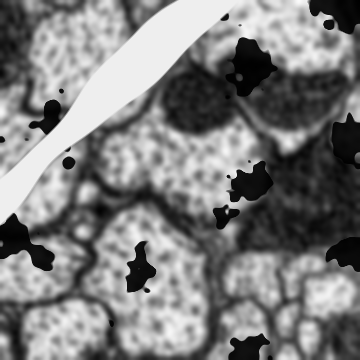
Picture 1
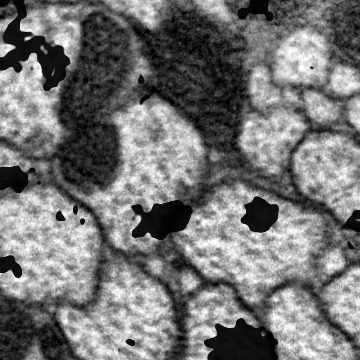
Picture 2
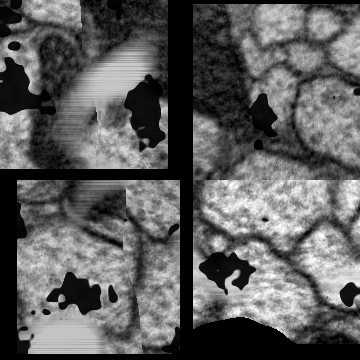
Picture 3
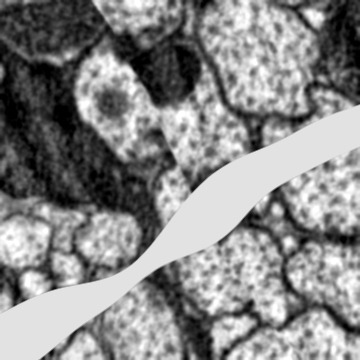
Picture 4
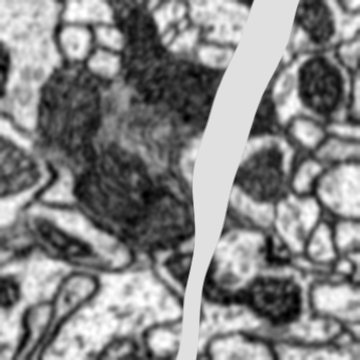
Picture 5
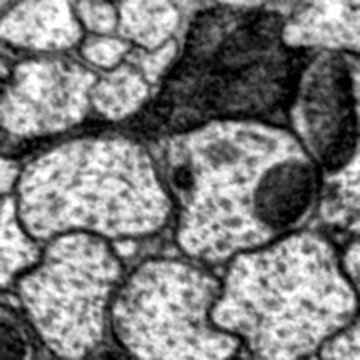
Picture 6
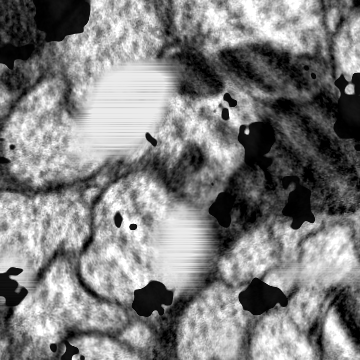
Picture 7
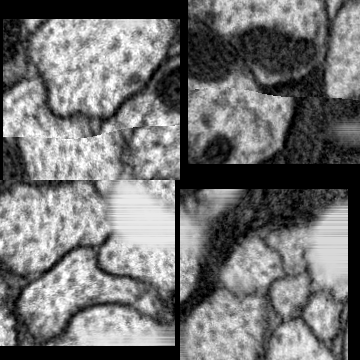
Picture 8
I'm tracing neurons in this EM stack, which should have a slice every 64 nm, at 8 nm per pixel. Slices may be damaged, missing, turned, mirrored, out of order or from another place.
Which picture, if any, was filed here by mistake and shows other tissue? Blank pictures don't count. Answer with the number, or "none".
5

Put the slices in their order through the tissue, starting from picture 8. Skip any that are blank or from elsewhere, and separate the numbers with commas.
8, 7, 6, 4, 3, 2, 1

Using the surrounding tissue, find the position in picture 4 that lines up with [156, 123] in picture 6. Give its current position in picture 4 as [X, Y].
[121, 184]

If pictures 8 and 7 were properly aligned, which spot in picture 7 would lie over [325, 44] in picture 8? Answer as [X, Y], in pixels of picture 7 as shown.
[331, 60]

